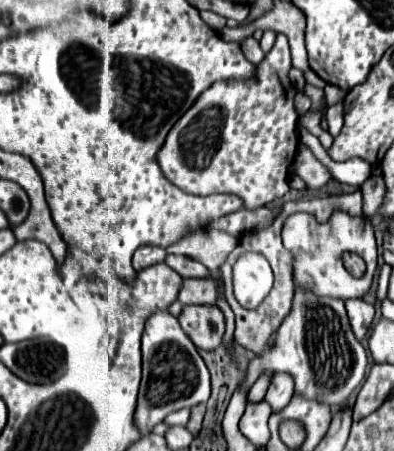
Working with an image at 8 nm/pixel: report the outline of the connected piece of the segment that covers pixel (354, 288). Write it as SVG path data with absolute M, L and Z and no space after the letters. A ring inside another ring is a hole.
M334 211L332 217L320 225L310 213L294 213L284 221L282 241L284 247L294 253L294 283L310 289L316 295L340 299L362 297L370 289L372 279L378 270L378 246L372 225L366 217L352 217L344 211ZM346 251L356 253L364 259L366 263L364 277L356 279L346 271L342 263L342 255Z

